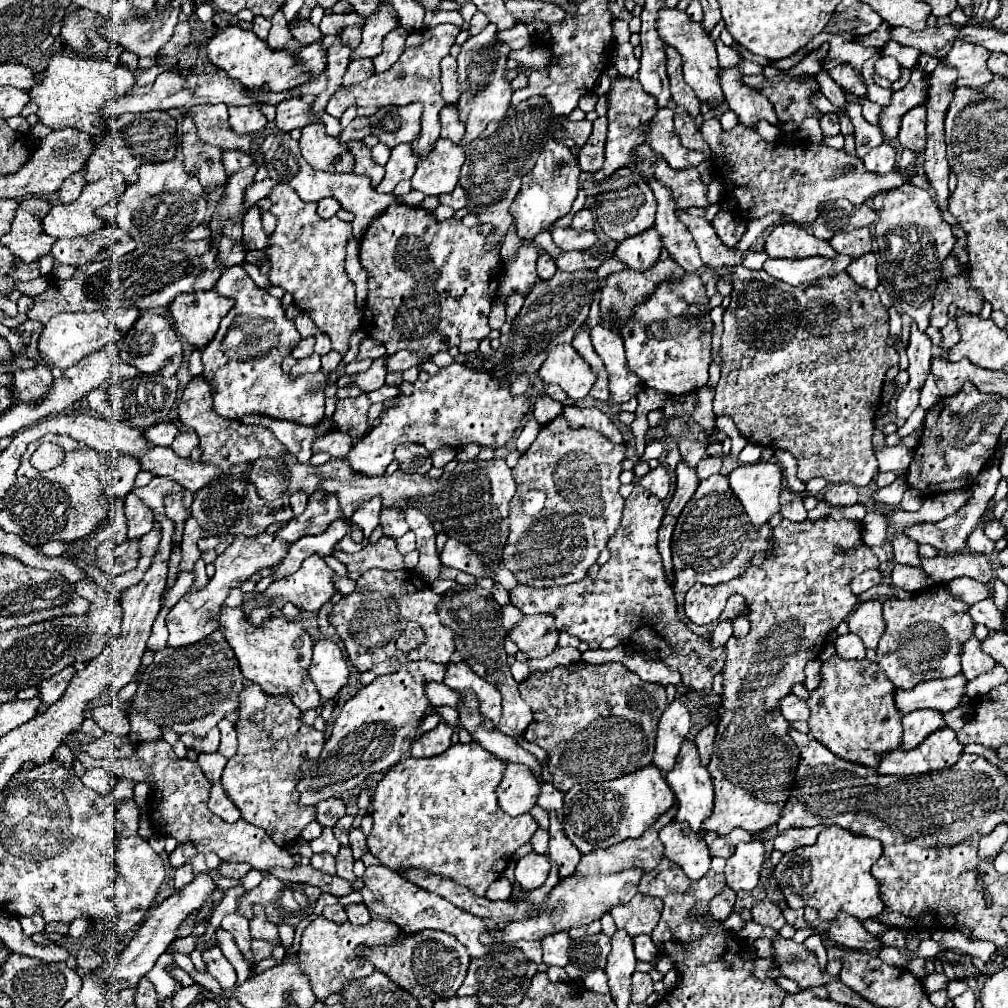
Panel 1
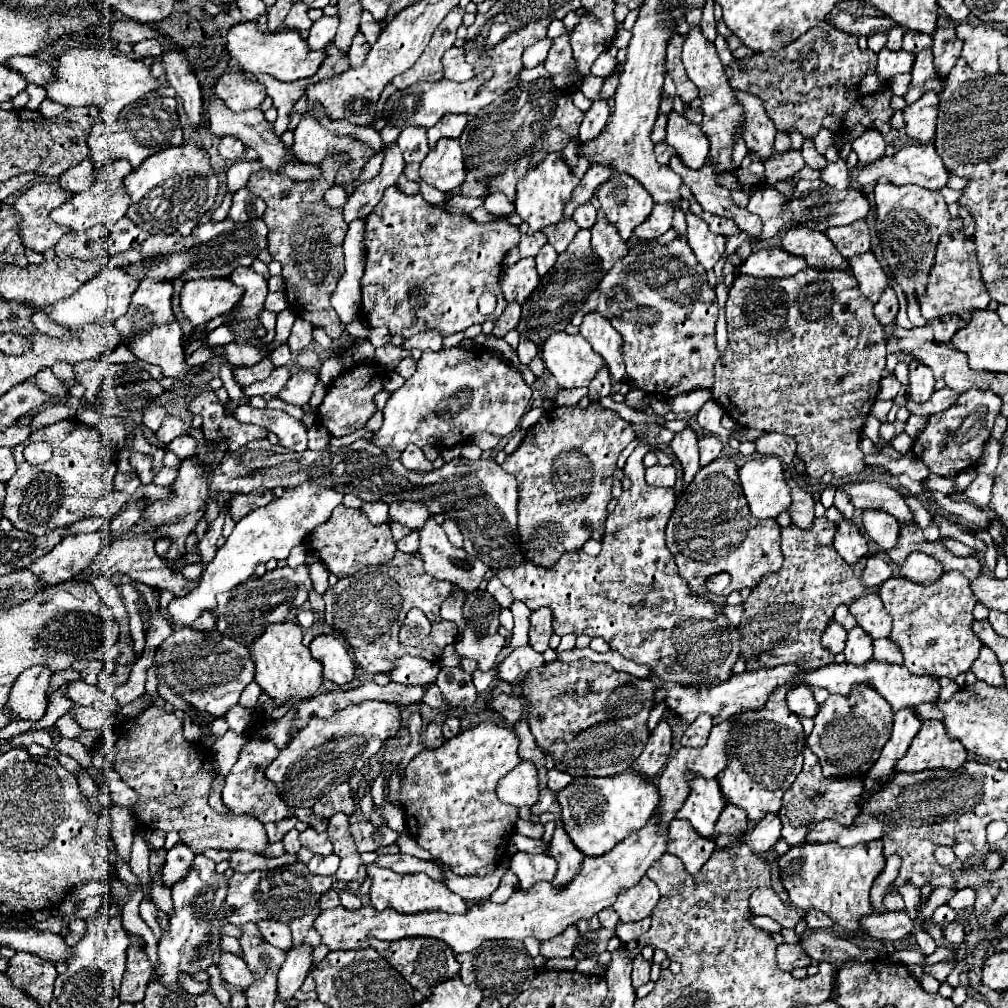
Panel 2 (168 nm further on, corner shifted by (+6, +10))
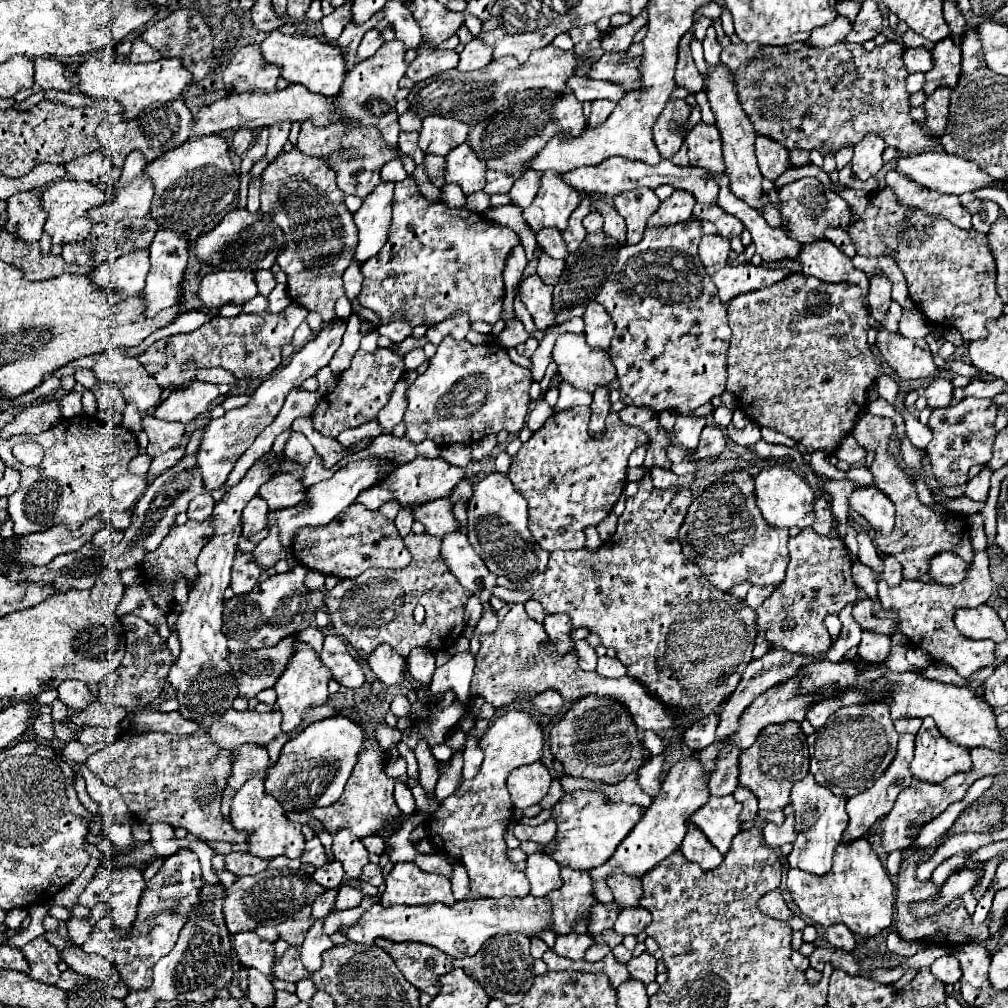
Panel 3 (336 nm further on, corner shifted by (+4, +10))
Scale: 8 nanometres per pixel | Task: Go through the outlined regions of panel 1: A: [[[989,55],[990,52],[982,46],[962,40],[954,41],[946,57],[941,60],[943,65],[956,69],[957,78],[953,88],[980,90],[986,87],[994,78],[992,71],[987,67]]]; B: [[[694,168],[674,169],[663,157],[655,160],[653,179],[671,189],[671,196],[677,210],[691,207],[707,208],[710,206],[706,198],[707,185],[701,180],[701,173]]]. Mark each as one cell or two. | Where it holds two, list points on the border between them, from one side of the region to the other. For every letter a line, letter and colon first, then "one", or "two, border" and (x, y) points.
A: one
B: one

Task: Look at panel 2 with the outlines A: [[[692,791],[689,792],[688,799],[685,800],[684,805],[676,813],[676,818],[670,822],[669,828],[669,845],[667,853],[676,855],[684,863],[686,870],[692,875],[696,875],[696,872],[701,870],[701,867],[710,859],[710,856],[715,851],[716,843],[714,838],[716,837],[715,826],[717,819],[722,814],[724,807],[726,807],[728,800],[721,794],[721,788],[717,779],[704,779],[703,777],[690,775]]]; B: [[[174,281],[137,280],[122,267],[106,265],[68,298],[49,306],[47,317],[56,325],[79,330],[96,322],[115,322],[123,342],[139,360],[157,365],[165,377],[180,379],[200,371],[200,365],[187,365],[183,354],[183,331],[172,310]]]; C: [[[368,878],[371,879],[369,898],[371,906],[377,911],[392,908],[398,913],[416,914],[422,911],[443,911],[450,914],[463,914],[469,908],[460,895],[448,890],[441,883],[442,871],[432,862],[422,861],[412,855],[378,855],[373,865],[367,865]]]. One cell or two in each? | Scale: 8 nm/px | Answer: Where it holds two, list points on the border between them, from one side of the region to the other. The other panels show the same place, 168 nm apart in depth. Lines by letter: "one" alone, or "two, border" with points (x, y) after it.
A: two, border (676, 818), (686, 819), (699, 834), (712, 839)
B: two, border (139, 280), (130, 297), (126, 311), (115, 322)
C: two, border (373, 865), (390, 868), (399, 873), (422, 871), (440, 882)

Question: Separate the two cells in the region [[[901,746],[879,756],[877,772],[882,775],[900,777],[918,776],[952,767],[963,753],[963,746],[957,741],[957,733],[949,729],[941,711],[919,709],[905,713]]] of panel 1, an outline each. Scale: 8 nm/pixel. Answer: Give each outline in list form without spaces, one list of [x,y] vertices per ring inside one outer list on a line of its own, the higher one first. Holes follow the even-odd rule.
[[[919,709],[905,713],[902,718],[904,728],[901,746],[903,749],[915,749],[918,744],[926,740],[930,733],[946,726],[943,714],[935,709]]]
[[[948,726],[930,733],[925,741],[918,744],[915,749],[906,750],[902,746],[879,756],[877,772],[882,775],[894,775],[900,777],[918,776],[924,773],[937,772],[941,769],[952,767],[958,762],[963,753],[963,746],[957,741],[957,733]]]

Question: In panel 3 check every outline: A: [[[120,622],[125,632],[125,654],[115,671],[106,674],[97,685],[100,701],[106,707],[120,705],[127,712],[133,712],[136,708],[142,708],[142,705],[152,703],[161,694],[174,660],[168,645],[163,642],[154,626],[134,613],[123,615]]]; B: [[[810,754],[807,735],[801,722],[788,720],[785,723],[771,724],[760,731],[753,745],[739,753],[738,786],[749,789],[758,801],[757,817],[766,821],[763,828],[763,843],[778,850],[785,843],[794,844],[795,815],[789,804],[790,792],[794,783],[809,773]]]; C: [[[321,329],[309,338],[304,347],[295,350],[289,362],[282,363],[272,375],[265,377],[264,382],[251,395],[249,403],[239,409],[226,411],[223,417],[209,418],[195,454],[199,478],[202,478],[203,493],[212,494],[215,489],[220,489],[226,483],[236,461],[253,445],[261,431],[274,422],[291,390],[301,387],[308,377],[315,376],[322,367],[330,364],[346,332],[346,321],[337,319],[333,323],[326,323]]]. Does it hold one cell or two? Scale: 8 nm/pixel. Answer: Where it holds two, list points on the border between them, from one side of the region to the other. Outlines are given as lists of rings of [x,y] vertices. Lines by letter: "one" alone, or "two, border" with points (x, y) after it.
A: one
B: two, border (789, 804), (783, 811), (784, 817), (780, 823), (767, 822)
C: one

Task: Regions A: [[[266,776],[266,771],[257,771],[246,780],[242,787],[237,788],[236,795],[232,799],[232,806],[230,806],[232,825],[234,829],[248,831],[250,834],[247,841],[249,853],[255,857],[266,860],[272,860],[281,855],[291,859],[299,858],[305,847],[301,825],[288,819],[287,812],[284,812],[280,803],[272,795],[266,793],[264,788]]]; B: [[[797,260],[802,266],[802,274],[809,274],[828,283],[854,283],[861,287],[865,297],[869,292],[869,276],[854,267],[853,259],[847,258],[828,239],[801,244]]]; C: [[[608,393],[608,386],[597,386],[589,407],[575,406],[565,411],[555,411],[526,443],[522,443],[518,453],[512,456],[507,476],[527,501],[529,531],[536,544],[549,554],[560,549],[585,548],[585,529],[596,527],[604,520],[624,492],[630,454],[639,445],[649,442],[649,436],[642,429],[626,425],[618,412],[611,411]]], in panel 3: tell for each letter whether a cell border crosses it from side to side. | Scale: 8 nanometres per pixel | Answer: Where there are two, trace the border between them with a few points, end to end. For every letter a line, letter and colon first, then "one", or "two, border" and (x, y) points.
A: one
B: one
C: two, border (589, 407), (588, 431), (596, 437), (603, 434), (604, 419), (610, 409)

